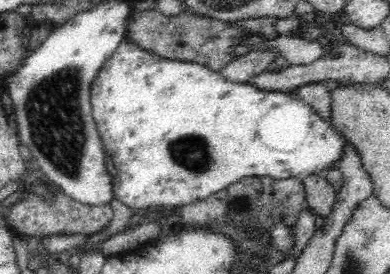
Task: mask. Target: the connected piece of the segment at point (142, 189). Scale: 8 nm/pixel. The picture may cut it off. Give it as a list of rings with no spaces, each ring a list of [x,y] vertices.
[[[127,35],[120,40],[116,50],[108,56],[97,76],[90,82],[90,108],[92,108],[92,119],[98,128],[98,134],[102,136],[106,154],[107,171],[112,177],[112,187],[115,200],[132,210],[140,212],[140,208],[150,206],[190,206],[190,204],[206,200],[210,194],[216,194],[224,190],[226,186],[238,182],[250,176],[270,177],[276,180],[288,180],[289,178],[306,175],[322,175],[332,168],[337,168],[341,159],[346,140],[340,132],[325,118],[322,118],[309,104],[302,99],[294,97],[291,92],[278,92],[274,90],[263,90],[251,86],[248,82],[230,82],[219,74],[219,71],[212,71],[205,64],[197,62],[185,62],[185,60],[170,60],[158,56],[150,50],[143,50],[134,42],[129,40]]]

